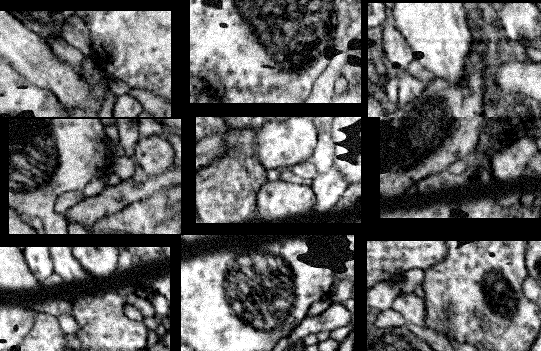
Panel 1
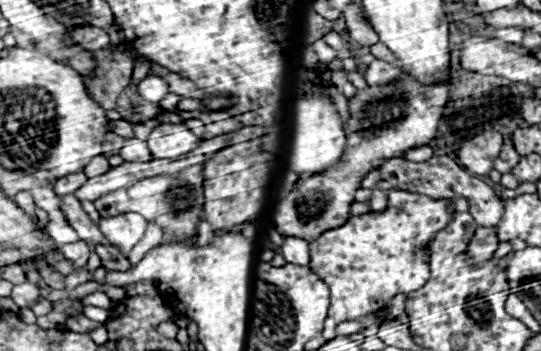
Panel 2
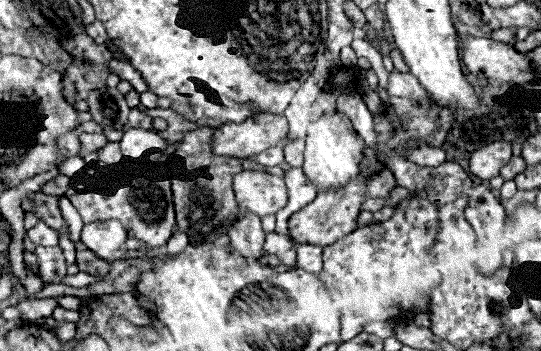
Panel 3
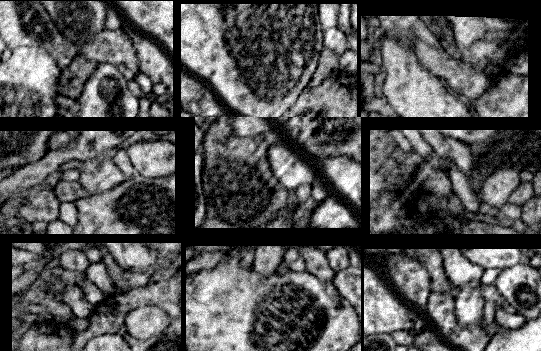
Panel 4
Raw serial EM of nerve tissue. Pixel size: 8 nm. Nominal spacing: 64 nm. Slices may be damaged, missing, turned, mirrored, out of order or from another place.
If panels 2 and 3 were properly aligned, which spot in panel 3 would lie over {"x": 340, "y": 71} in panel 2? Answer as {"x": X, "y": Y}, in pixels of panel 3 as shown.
{"x": 362, "y": 76}

